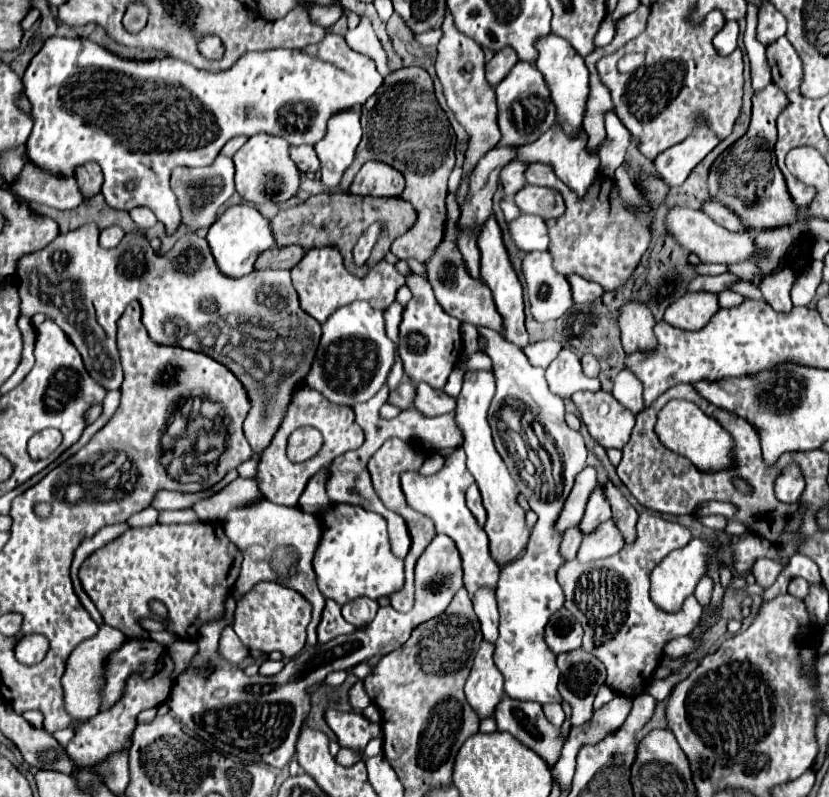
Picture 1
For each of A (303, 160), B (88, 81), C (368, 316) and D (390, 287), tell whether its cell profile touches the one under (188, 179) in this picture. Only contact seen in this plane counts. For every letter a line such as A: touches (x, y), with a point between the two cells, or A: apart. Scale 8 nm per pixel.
A: apart
B: touches (215, 157)
C: touches (314, 352)
D: touches (298, 300)

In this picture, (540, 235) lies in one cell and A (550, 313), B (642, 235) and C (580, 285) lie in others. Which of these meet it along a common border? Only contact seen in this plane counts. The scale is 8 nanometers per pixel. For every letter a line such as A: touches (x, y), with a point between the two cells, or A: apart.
A: touches (537, 250)
B: touches (548, 234)
C: apart

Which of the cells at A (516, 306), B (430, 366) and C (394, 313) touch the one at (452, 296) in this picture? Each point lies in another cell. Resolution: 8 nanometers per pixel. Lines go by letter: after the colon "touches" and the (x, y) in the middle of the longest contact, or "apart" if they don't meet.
A: touches (494, 303)
B: touches (440, 304)
C: apart

